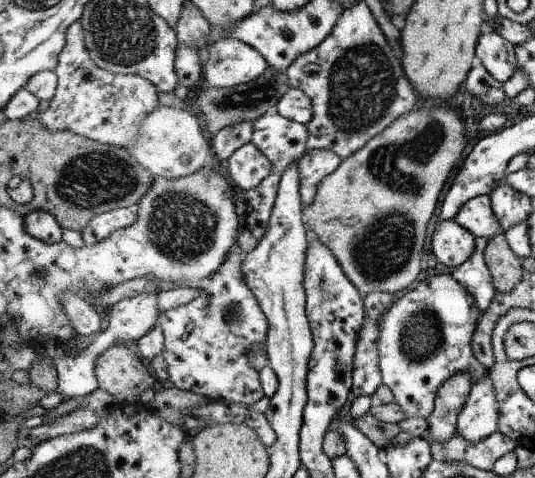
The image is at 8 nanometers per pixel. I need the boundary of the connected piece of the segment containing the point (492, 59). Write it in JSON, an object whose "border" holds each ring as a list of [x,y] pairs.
{"border":[[[491,31],[481,35],[476,46],[476,59],[501,84],[506,83],[518,67],[514,46]]]}

